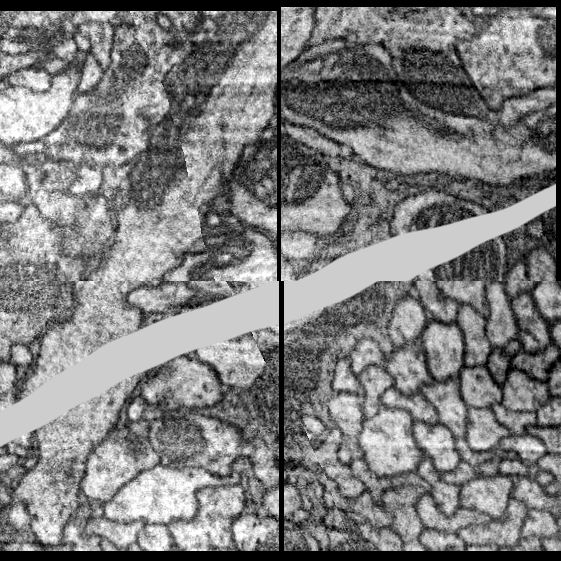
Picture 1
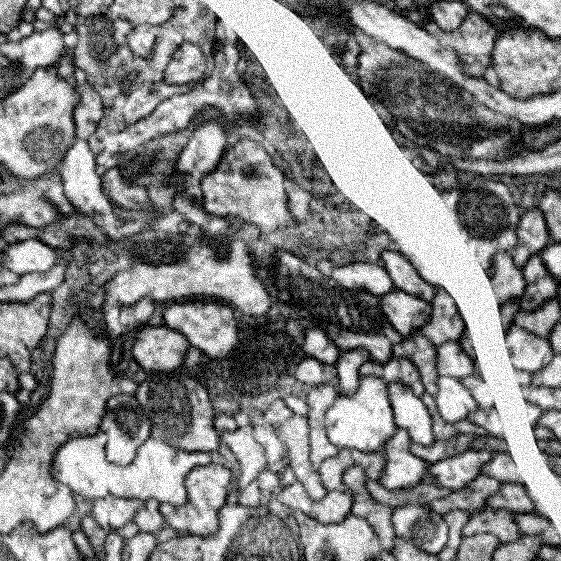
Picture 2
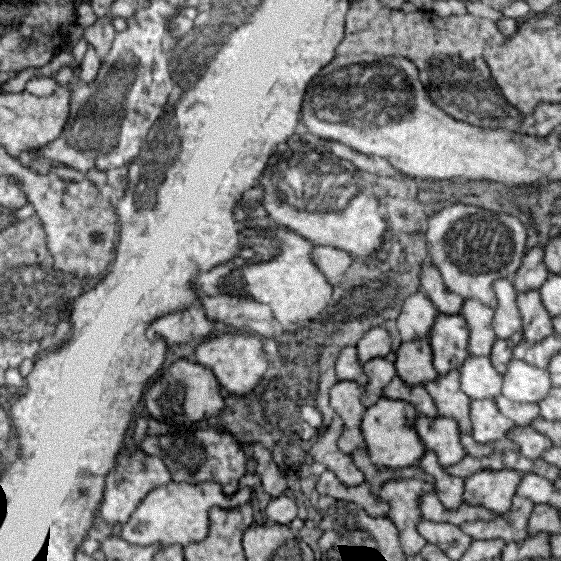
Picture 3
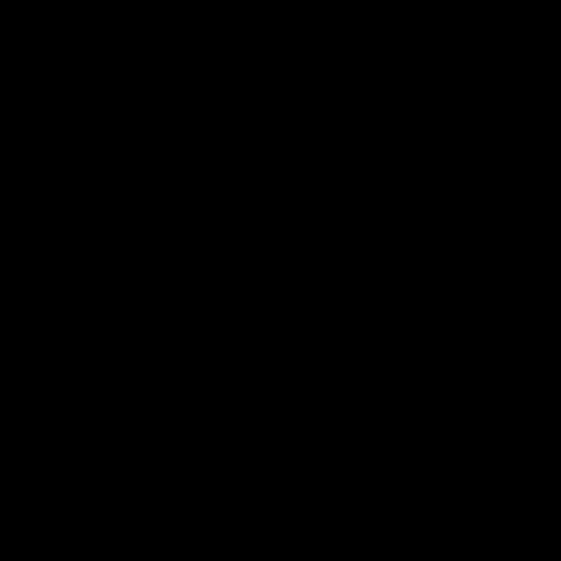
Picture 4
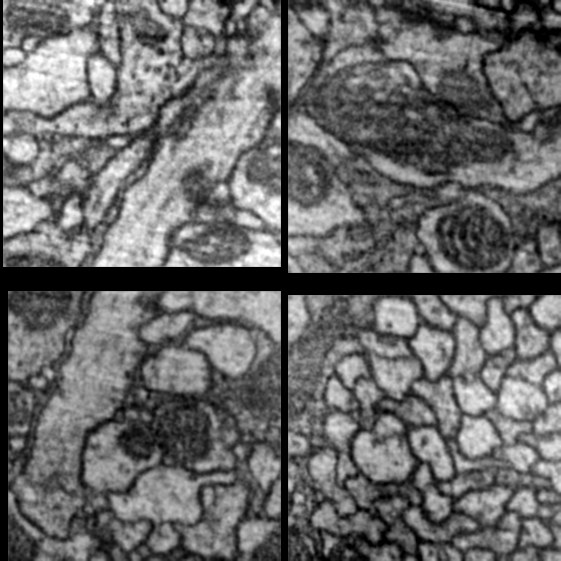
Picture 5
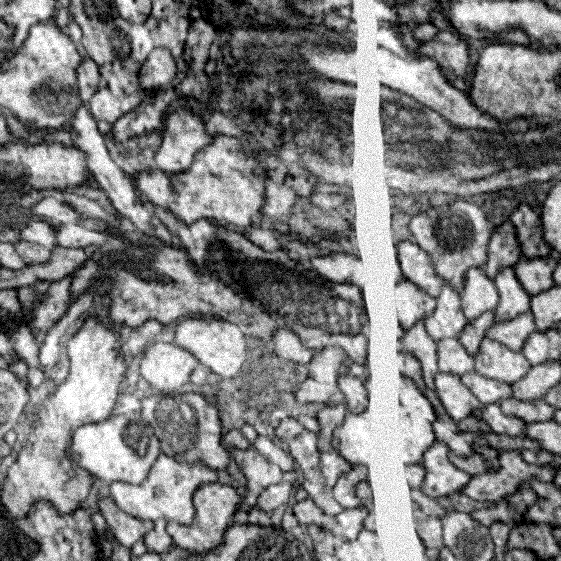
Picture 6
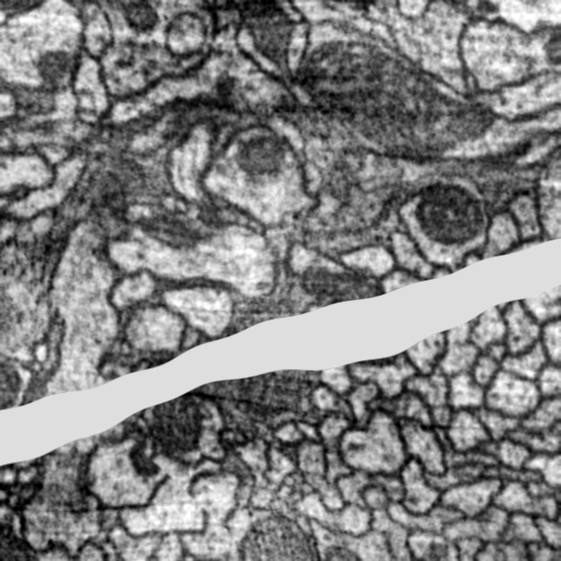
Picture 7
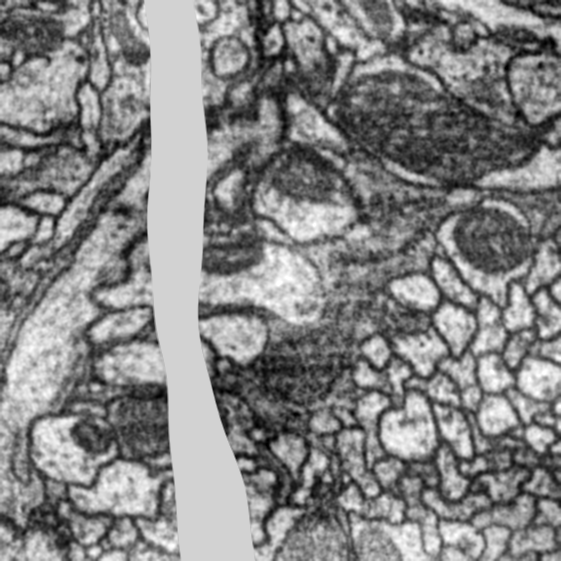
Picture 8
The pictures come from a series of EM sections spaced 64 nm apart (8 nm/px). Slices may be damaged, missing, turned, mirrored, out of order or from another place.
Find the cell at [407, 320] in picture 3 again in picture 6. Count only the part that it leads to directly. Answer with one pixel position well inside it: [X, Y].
[339, 268]

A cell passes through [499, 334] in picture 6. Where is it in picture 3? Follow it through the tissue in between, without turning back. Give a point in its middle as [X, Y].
[539, 355]

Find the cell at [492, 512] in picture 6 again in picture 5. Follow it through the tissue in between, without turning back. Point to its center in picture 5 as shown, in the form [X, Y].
[503, 540]

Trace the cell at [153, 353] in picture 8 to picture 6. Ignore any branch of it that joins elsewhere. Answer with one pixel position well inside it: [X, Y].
[167, 367]

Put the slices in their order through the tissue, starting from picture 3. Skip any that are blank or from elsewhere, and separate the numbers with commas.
3, 1, 5, 8, 7, 2, 6

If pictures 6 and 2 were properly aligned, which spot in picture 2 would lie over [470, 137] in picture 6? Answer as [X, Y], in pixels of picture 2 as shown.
[492, 120]

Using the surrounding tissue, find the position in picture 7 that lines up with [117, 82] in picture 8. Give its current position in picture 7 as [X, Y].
[115, 41]

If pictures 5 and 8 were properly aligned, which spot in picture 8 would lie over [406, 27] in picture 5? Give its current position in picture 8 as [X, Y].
[429, 31]

